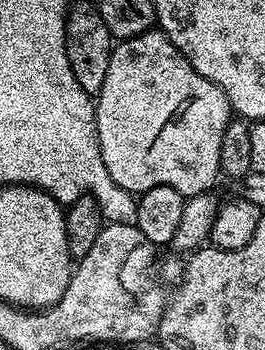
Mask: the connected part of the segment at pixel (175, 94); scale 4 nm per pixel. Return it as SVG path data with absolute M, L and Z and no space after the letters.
M149 31L137 37L117 40L110 55L110 68L100 92L95 94L98 143L102 163L110 171L110 179L127 193L139 195L154 187L174 187L186 199L209 192L216 177L221 176L220 156L222 135L234 119L232 105L226 99L222 87L210 83L159 31Z

